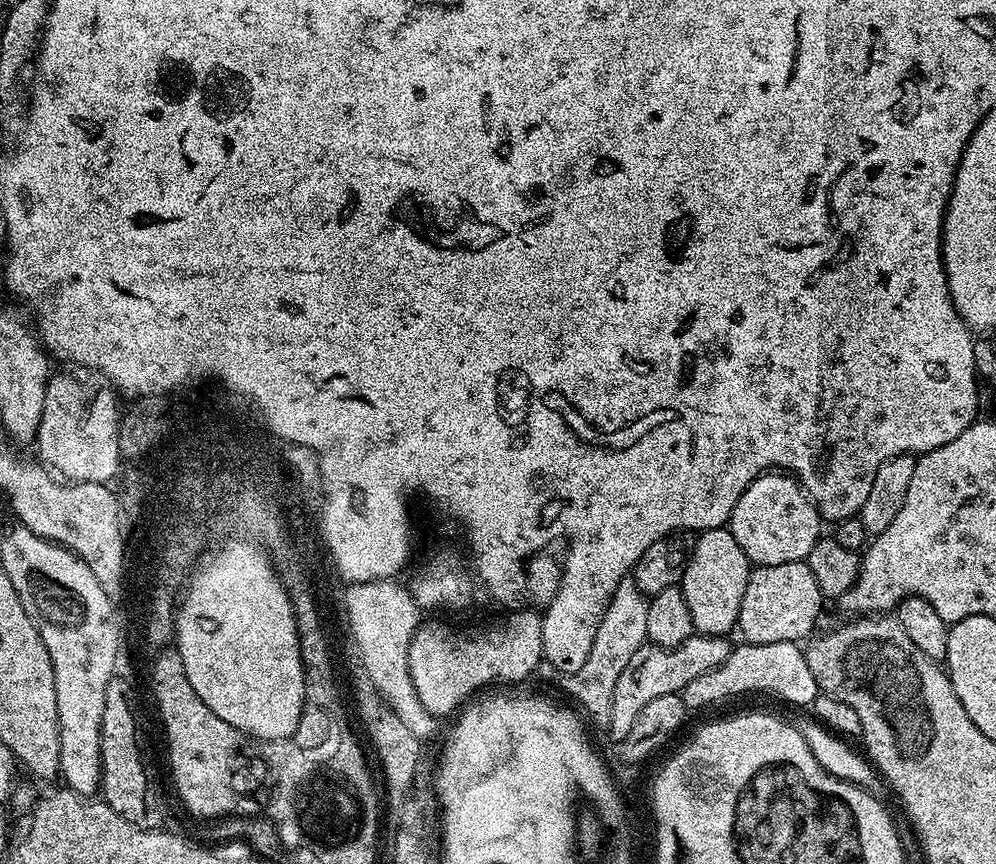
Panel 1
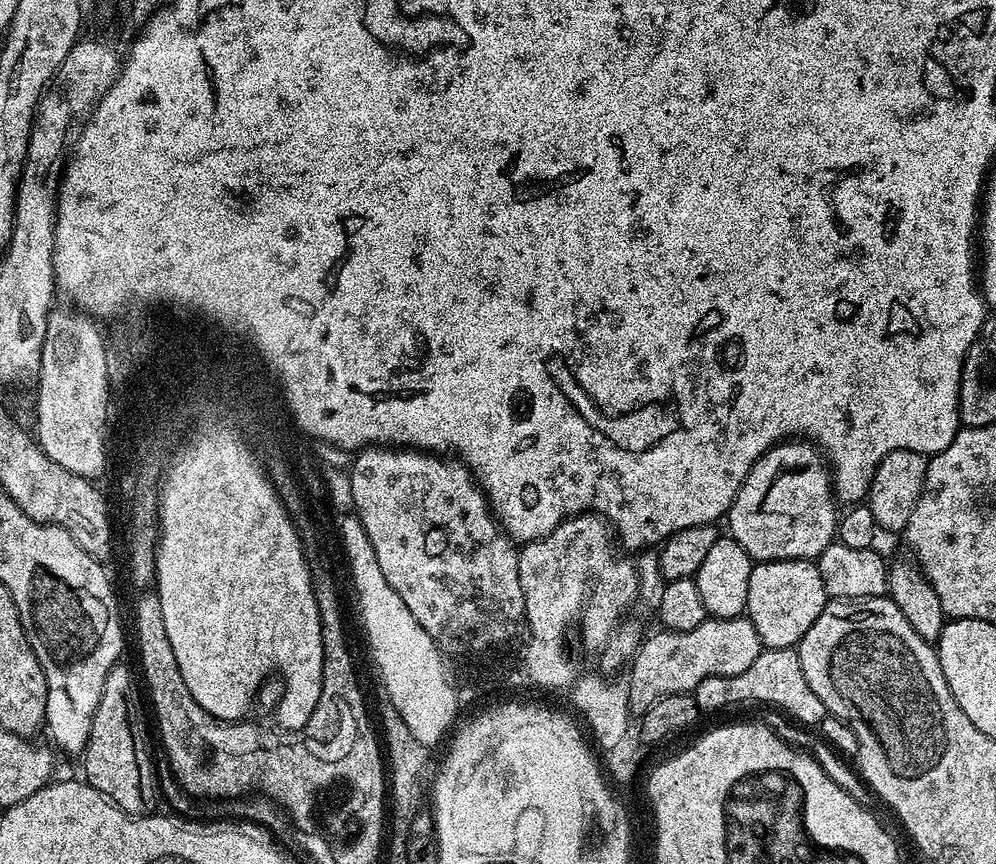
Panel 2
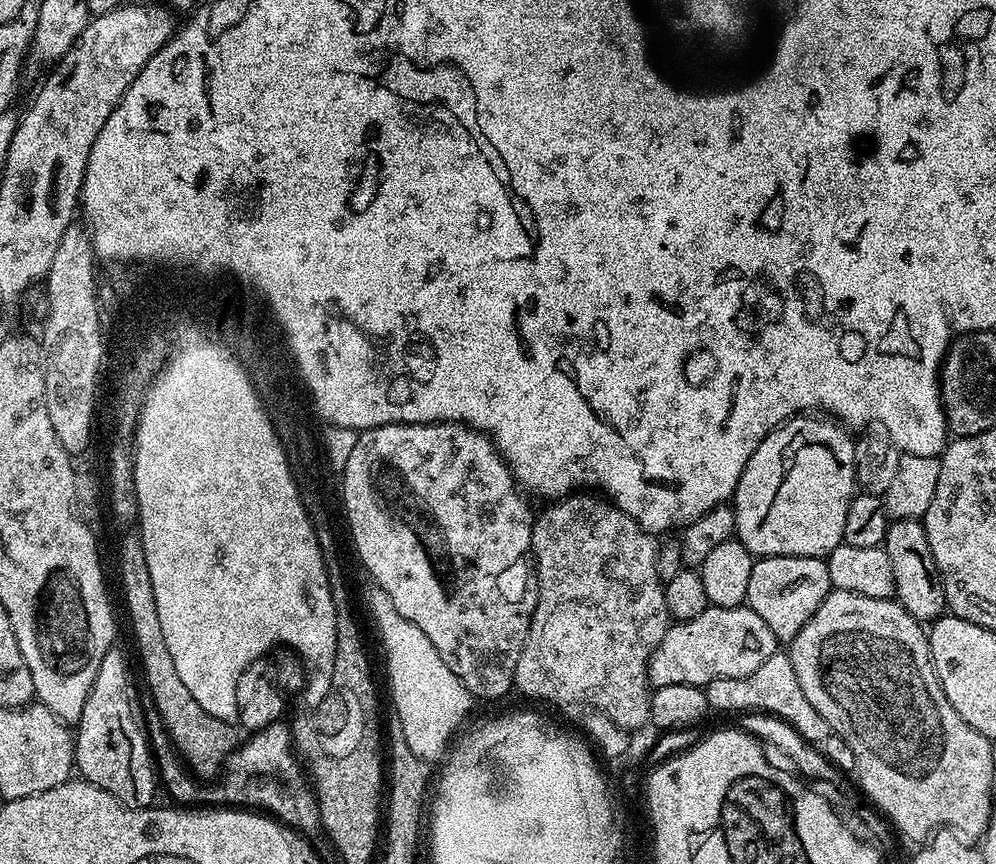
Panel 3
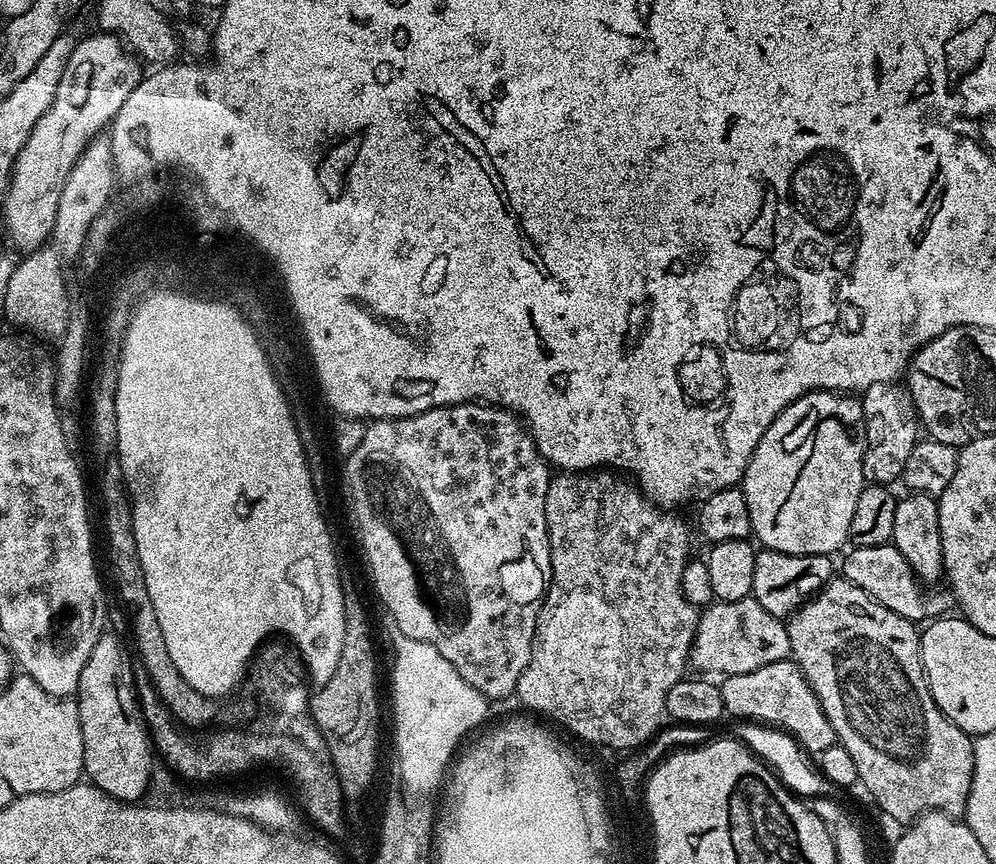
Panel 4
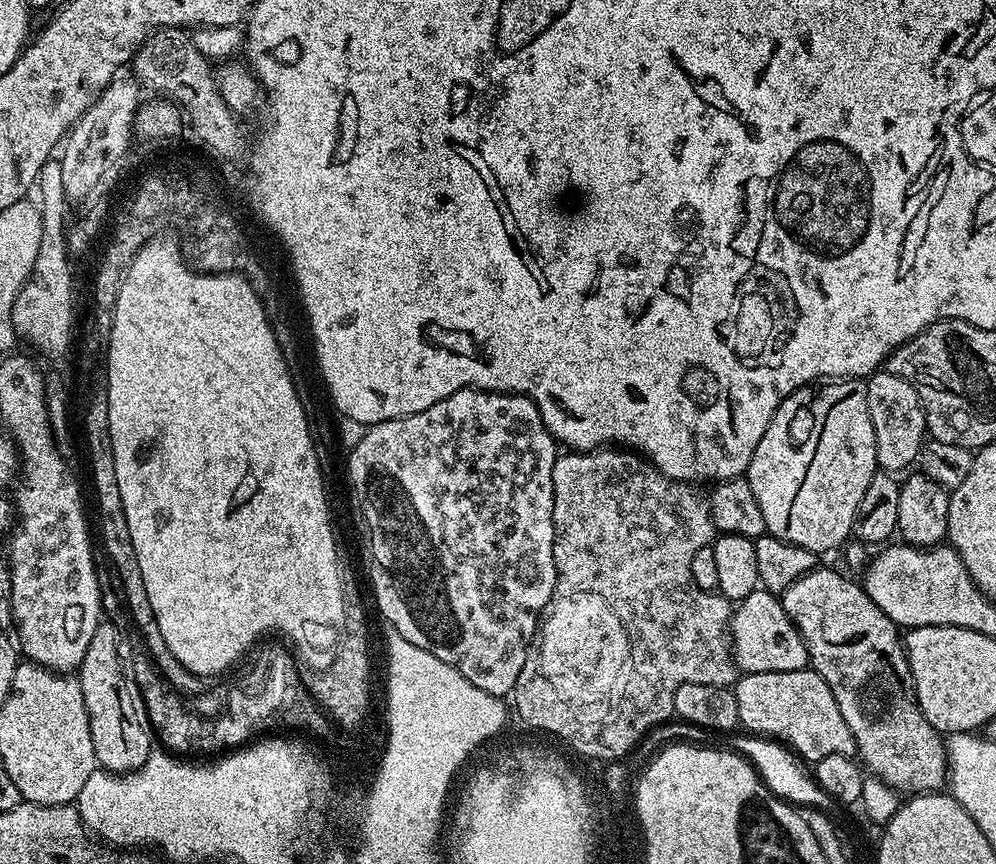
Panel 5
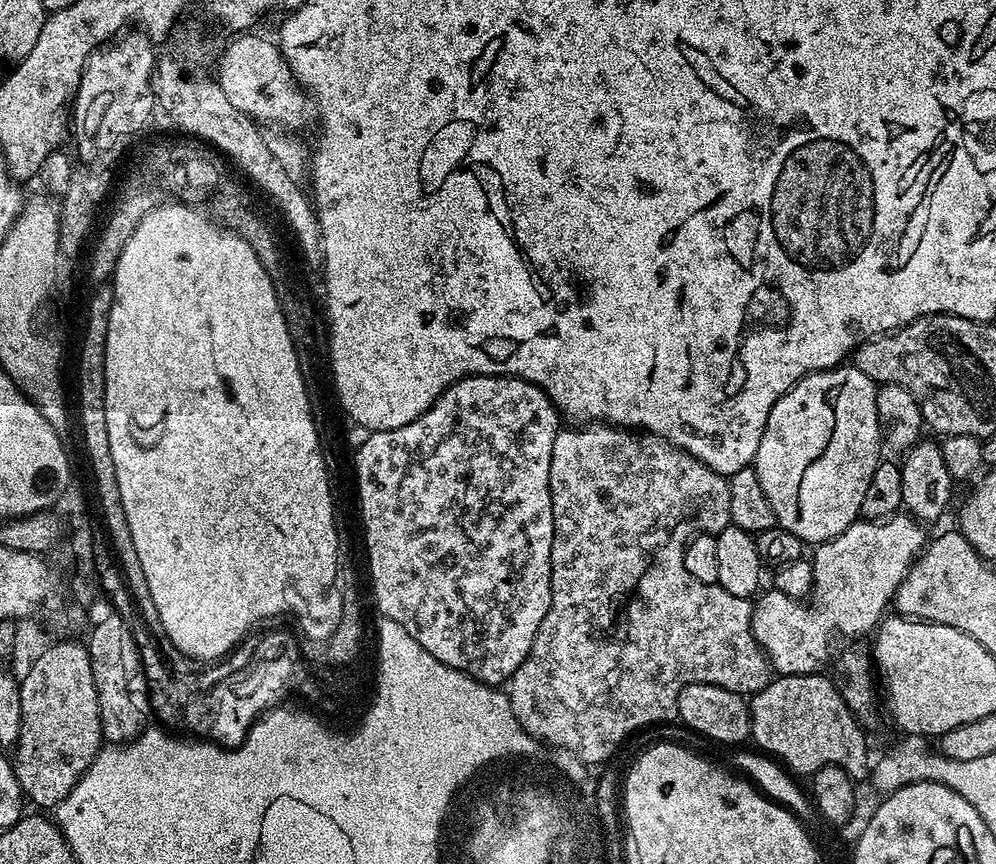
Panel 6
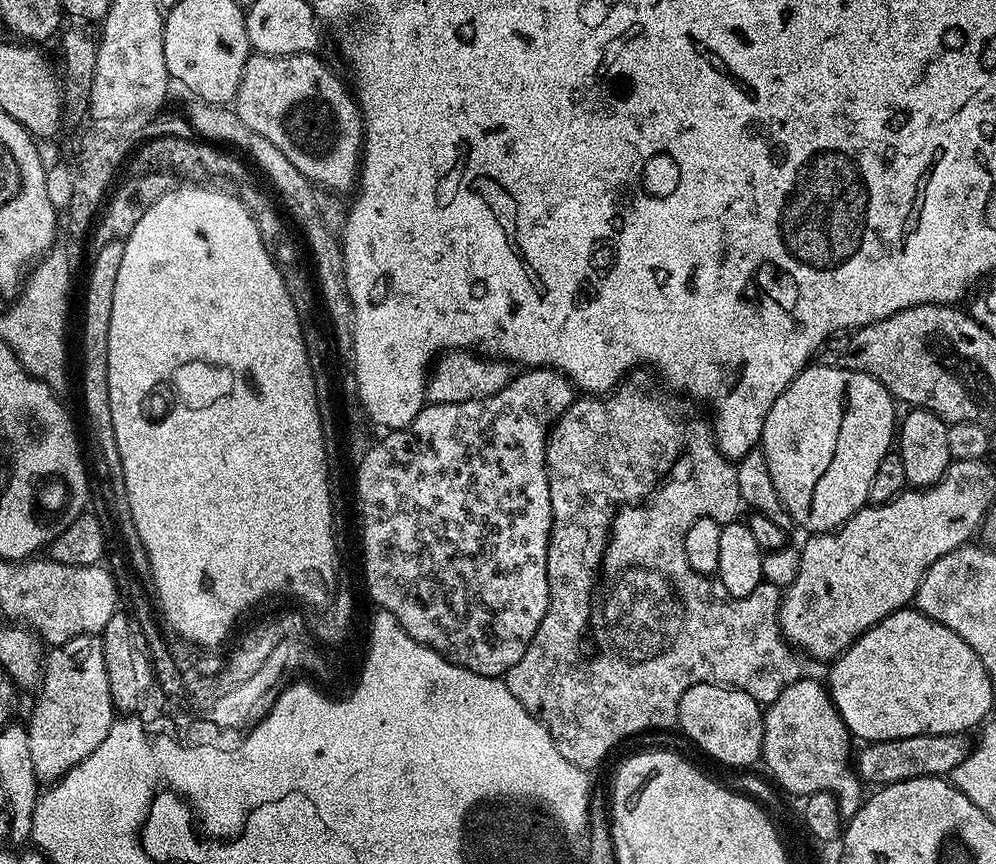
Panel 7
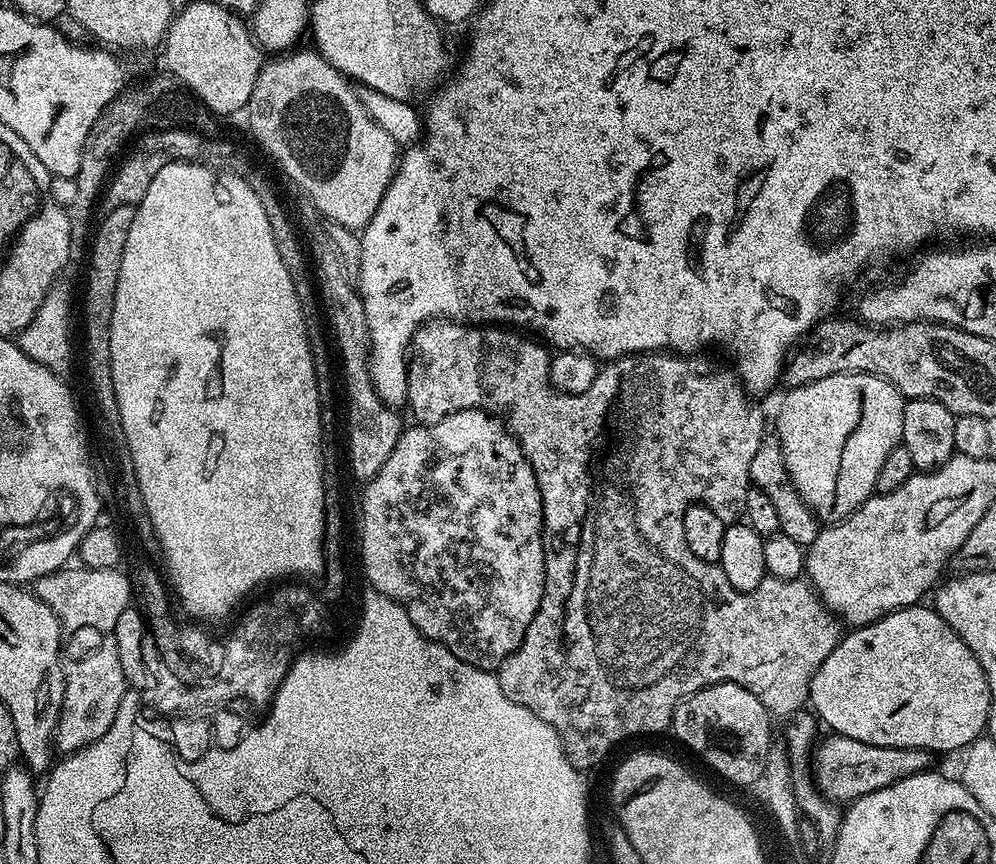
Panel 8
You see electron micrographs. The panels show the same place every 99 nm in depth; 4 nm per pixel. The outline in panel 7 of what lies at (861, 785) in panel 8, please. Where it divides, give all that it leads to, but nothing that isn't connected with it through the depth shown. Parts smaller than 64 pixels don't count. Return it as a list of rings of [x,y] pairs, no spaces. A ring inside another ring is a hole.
[[[955,732],[954,734],[918,734],[914,738],[868,742],[861,747],[864,748],[861,752],[859,749],[855,753],[854,767],[857,776],[868,786],[897,784],[903,780],[927,776],[948,778],[951,777],[952,771],[962,762],[966,762],[966,758],[972,753],[974,744],[968,739],[965,733]]]

